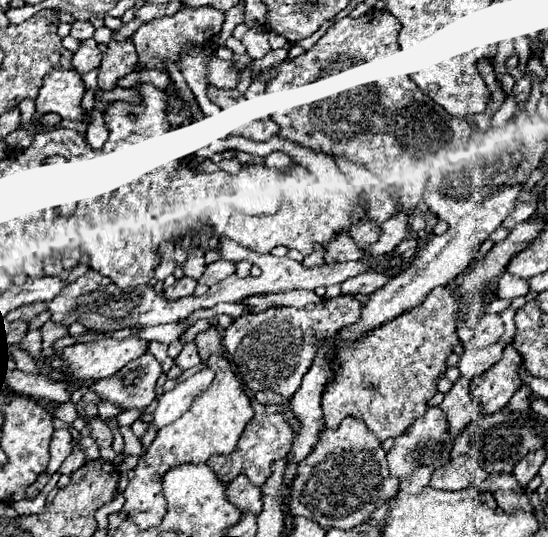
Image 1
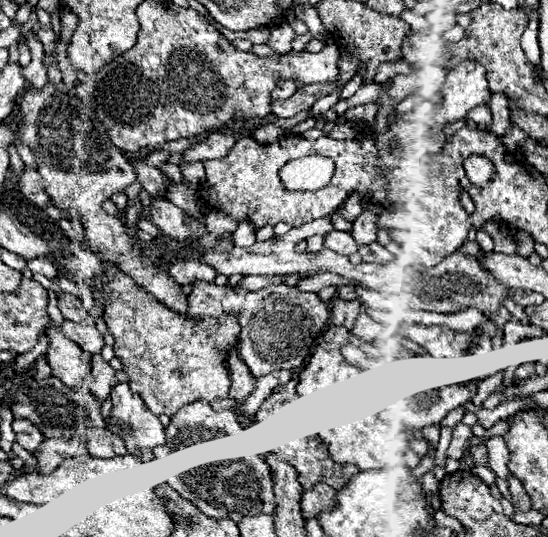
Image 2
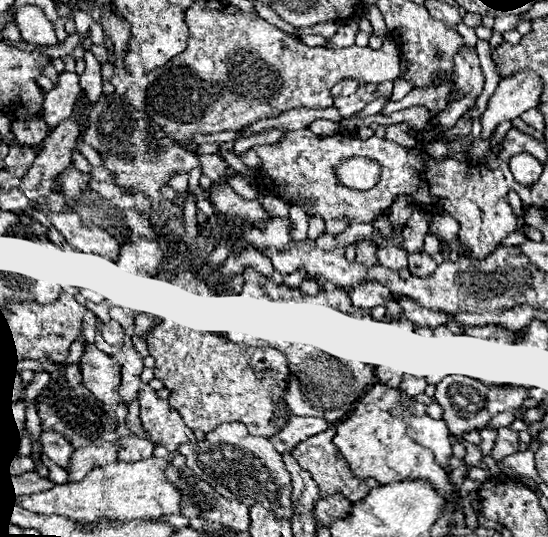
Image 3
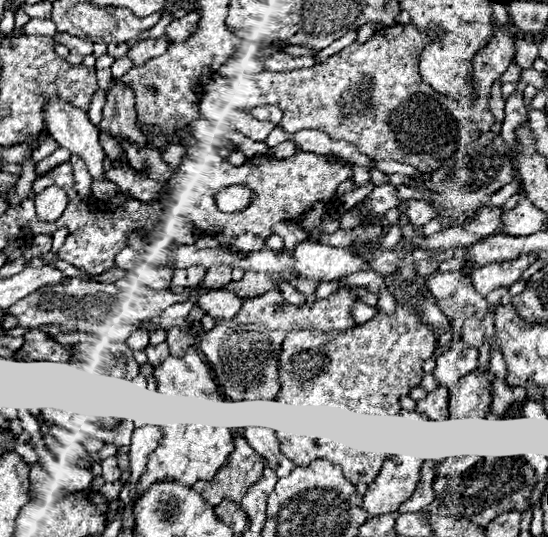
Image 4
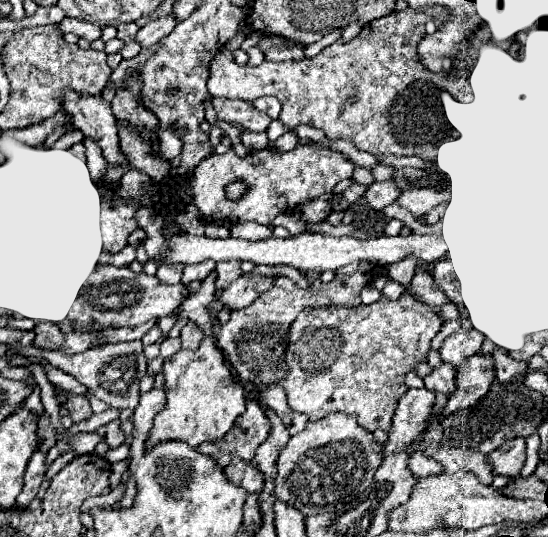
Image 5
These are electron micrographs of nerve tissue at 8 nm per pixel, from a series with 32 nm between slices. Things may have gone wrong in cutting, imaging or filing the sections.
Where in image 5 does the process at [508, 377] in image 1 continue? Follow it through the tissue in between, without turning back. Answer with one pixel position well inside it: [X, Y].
[475, 378]

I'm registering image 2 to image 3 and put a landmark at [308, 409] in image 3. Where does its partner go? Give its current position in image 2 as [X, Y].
[267, 363]

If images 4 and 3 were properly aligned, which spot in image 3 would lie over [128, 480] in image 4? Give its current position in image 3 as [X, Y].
[455, 469]

